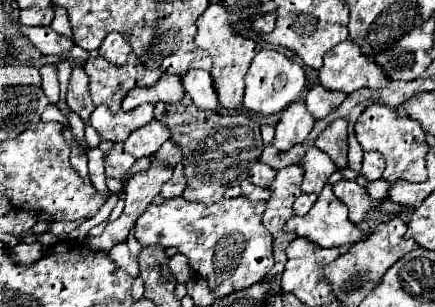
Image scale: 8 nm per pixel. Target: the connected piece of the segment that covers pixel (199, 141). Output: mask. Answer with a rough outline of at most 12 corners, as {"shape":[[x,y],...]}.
{"shape":[[192,107],[154,117],[184,151],[182,197],[208,205],[248,177],[264,149],[243,115]]}

